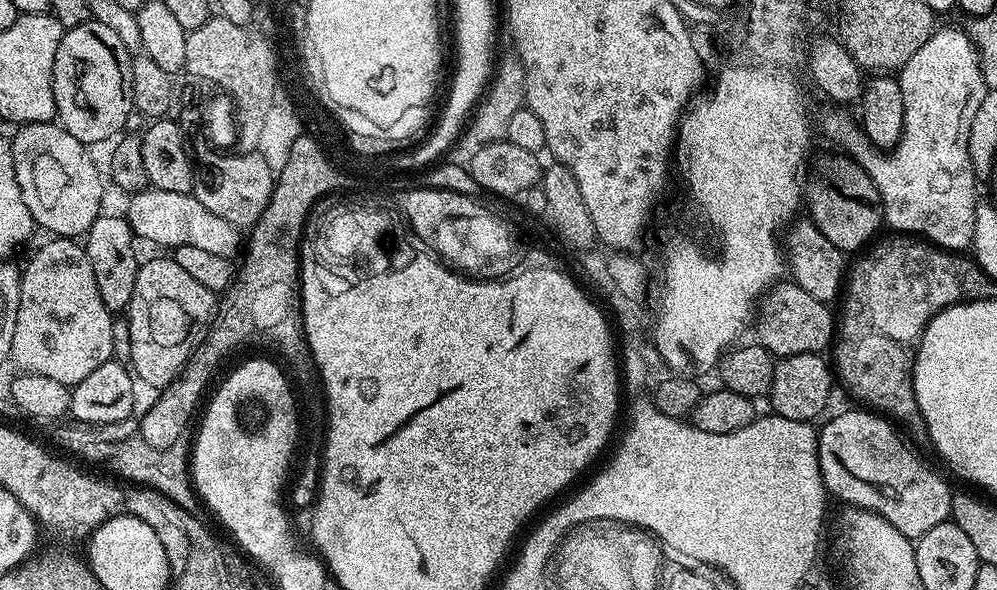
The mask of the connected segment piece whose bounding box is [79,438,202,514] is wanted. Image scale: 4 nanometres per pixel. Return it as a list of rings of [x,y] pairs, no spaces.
[[[139,438],[123,440],[117,444],[107,444],[106,442],[81,443],[80,452],[92,464],[105,464],[113,477],[121,481],[133,480],[133,485],[141,488],[152,488],[154,491],[161,492],[166,498],[172,499],[182,507],[183,510],[191,514],[202,508],[198,493],[192,483],[190,475],[190,444],[187,439],[181,438],[171,444],[169,448],[155,448],[146,441]]]

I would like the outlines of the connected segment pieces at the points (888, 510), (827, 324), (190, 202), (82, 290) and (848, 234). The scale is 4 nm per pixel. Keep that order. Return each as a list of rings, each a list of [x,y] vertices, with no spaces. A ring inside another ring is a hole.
[[[851,410],[832,419],[825,419],[824,429],[819,429],[818,462],[827,495],[837,496],[842,502],[841,505],[865,508],[878,513],[882,518],[886,518],[886,522],[890,522],[890,526],[894,526],[894,530],[906,534],[909,540],[915,542],[922,534],[926,534],[926,530],[934,530],[934,526],[949,519],[953,489],[948,489],[947,482],[911,452],[913,449],[905,443],[901,433],[883,415],[872,410],[860,411],[864,412]]]
[[[794,282],[777,283],[764,293],[760,304],[760,317],[756,320],[755,339],[773,357],[783,358],[794,354],[823,353],[824,347],[834,340],[834,316],[828,313],[829,305],[806,294]]]
[[[149,187],[133,193],[129,200],[126,219],[136,236],[148,238],[167,248],[178,245],[198,247],[231,260],[241,251],[241,231],[224,218],[211,213],[192,193],[177,194]]]
[[[48,238],[20,273],[18,322],[14,326],[11,363],[16,363],[20,372],[42,374],[74,386],[82,382],[90,370],[98,370],[102,362],[113,359],[112,320],[113,313],[106,310],[102,294],[98,294],[98,282],[94,282],[94,270],[83,247],[72,238]]]
[[[844,154],[839,155],[828,156],[817,166],[817,176],[813,178],[812,185],[809,188],[807,185],[806,188],[806,208],[808,204],[809,210],[812,211],[810,219],[818,226],[818,230],[822,230],[822,234],[826,234],[826,238],[830,238],[830,242],[834,242],[834,246],[839,248],[841,253],[849,254],[848,252],[854,251],[855,248],[863,249],[873,239],[871,236],[879,230],[880,224],[882,228],[882,209],[880,195],[872,179],[864,173],[864,169],[855,159]]]

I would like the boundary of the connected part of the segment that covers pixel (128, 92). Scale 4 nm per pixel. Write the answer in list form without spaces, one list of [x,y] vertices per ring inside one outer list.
[[[96,18],[88,19],[82,26],[67,29],[58,46],[58,54],[54,58],[54,70],[52,71],[54,102],[60,127],[74,134],[74,138],[78,138],[85,146],[93,146],[92,144],[100,144],[103,140],[111,141],[119,137],[125,131],[124,123],[127,122],[128,115],[133,115],[134,112],[132,61],[133,57],[128,56],[128,48],[124,45],[123,38],[110,25],[103,24]]]

